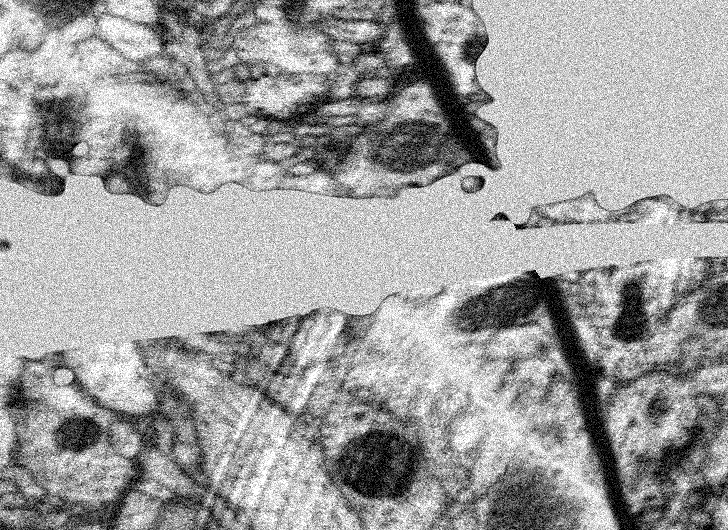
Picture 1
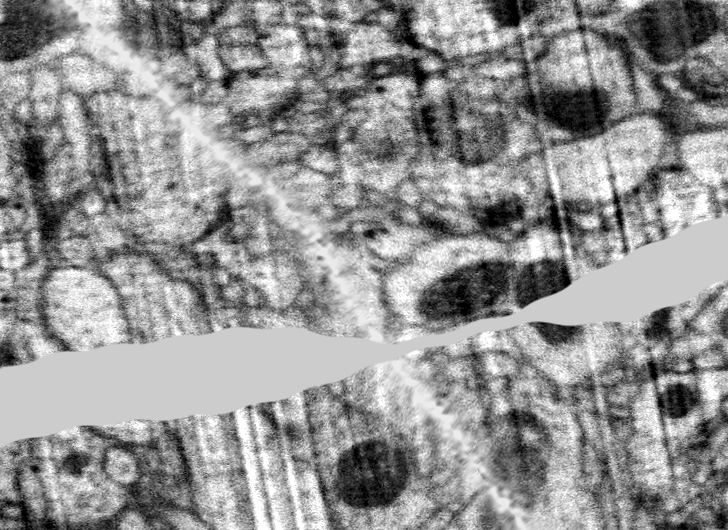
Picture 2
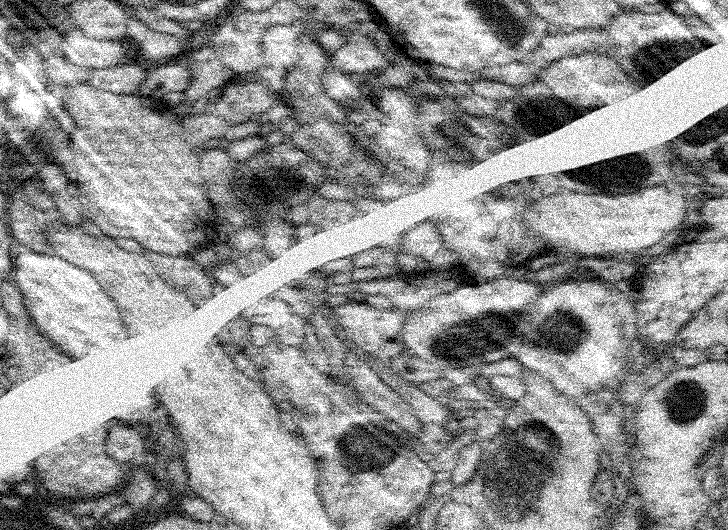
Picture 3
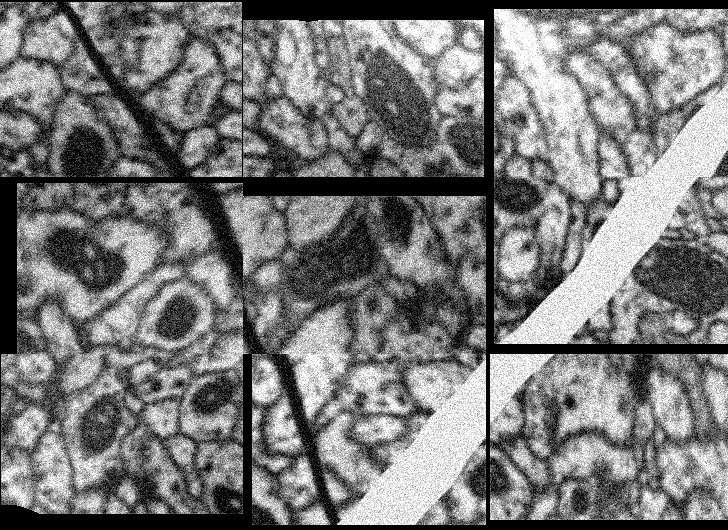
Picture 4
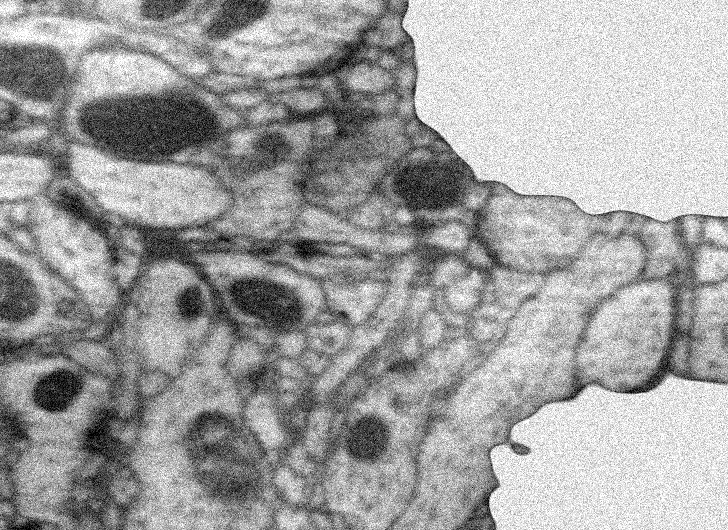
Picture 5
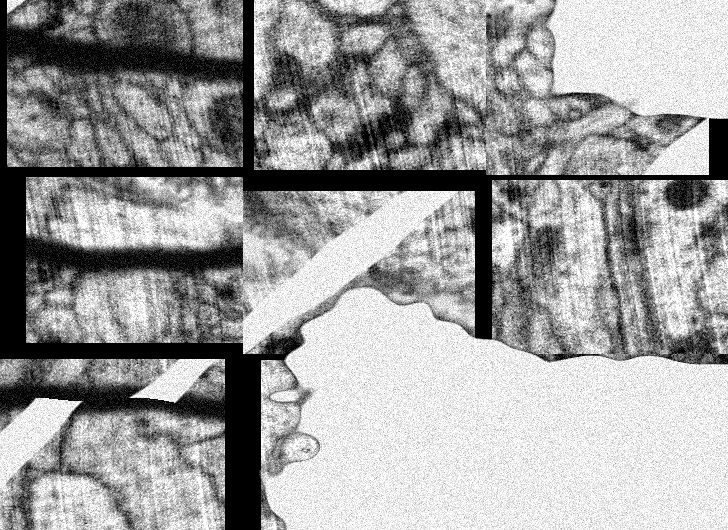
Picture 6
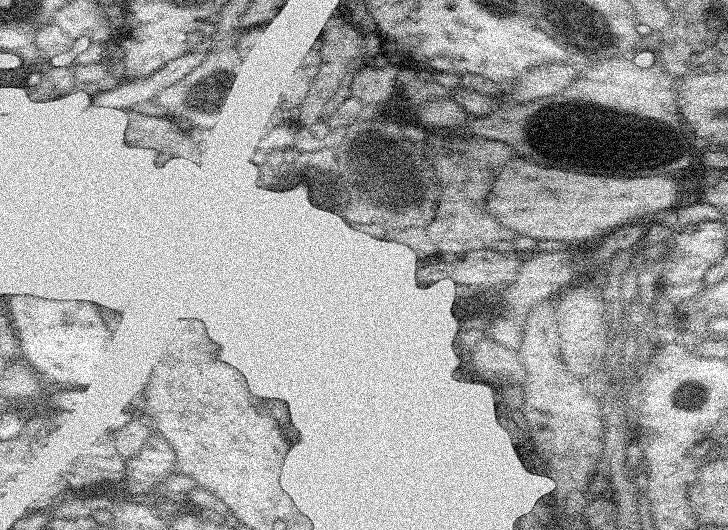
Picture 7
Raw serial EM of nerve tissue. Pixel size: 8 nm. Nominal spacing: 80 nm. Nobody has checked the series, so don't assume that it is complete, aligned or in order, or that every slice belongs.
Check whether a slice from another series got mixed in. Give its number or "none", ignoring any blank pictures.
4

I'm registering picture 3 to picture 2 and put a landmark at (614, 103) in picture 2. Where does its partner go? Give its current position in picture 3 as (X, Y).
(643, 173)

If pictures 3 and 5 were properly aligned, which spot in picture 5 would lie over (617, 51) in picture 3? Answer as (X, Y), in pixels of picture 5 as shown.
(88, 54)

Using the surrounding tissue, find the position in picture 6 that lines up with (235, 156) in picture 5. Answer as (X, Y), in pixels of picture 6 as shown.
(54, 187)

